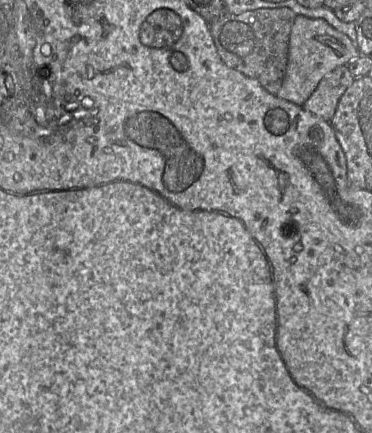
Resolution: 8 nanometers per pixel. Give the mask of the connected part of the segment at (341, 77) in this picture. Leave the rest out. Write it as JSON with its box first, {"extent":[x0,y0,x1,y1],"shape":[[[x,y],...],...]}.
{"extent":[301,66,354,123],"shape":[[[347,66],[334,69],[322,78],[312,95],[301,107],[330,123],[341,96],[354,80]]]}

